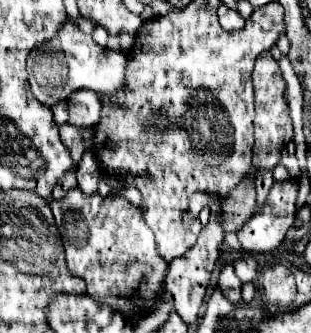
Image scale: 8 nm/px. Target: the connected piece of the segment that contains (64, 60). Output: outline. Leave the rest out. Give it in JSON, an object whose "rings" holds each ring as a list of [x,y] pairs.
{"rings":[[[67,19],[53,39],[39,43],[39,47],[35,47],[27,57],[31,93],[47,107],[55,107],[59,101],[65,101],[73,91],[79,89],[113,95],[125,83],[125,65],[127,57],[123,53],[97,45],[91,35],[85,35],[71,19]]]}

